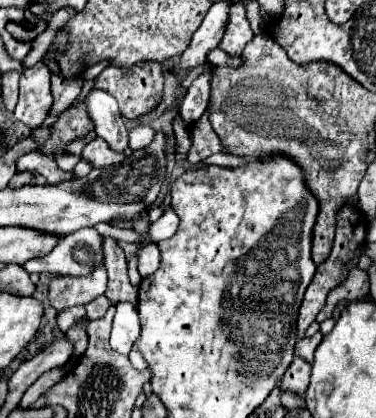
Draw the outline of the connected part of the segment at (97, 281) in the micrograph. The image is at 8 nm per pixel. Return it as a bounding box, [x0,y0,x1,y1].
[49,263,107,311]

